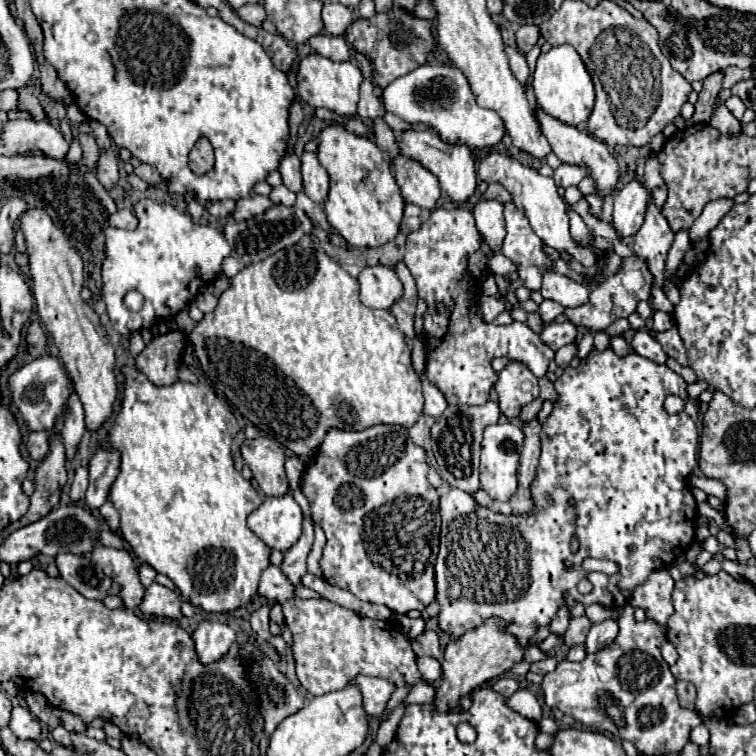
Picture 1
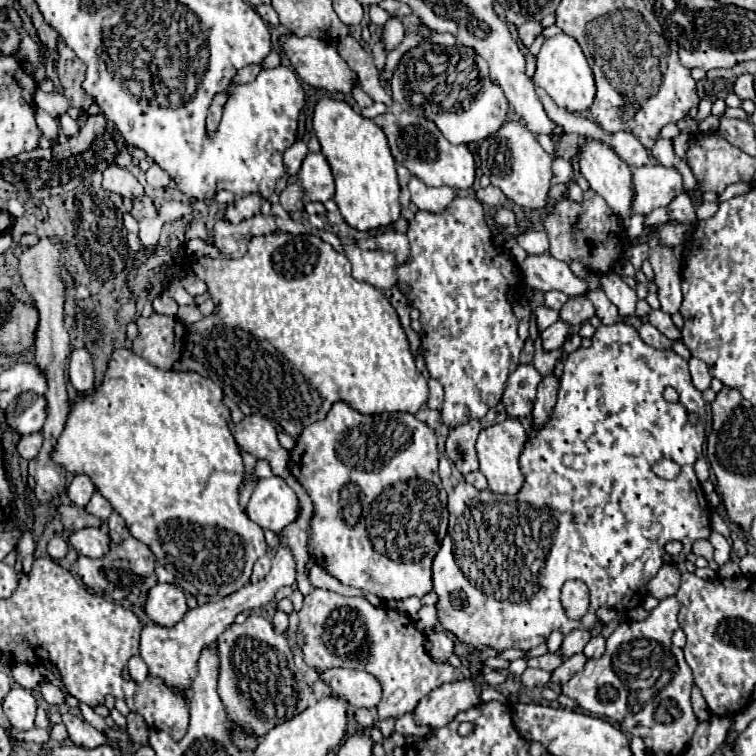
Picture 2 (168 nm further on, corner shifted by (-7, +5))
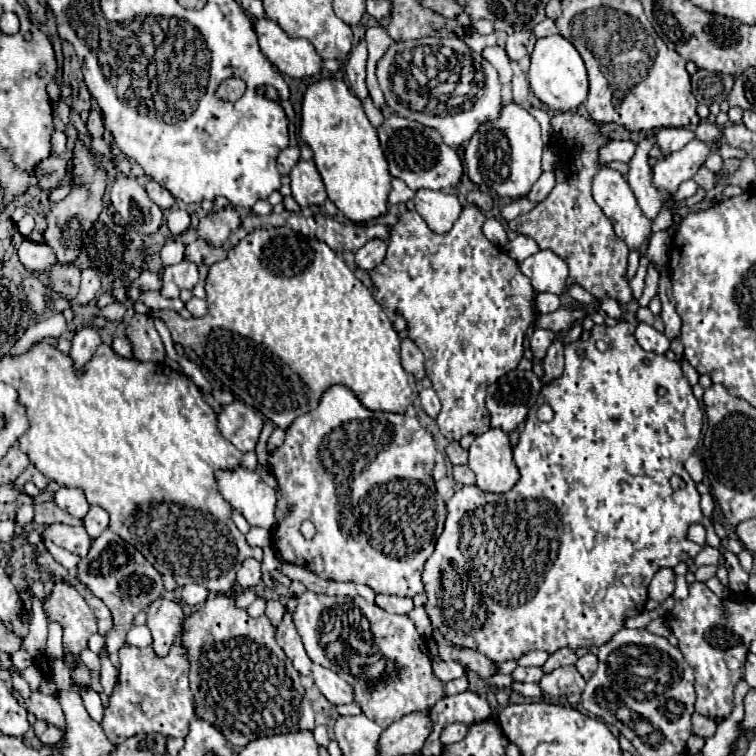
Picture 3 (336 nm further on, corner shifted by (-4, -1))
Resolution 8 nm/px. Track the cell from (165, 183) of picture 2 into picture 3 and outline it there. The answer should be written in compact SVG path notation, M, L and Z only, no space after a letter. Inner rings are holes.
M150 180L150 182L146 184L146 192L148 192L148 196L150 196L162 210L166 210L166 208L170 208L170 206L174 204L174 196L172 196L164 186L160 186L160 184L154 182L154 180Z

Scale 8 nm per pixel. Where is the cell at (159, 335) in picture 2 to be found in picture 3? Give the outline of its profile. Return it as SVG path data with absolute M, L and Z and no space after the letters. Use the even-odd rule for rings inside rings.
M134 314L130 324L126 326L126 336L132 342L136 360L152 360L162 362L166 356L160 334L154 328L154 320L148 314Z

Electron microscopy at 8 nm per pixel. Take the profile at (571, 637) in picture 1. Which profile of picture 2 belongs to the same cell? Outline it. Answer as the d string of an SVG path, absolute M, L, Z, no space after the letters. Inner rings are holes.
M573 630L573 632L569 632L565 636L563 644L561 644L561 656L569 658L569 656L573 656L577 652L583 652L589 638L591 638L591 630Z

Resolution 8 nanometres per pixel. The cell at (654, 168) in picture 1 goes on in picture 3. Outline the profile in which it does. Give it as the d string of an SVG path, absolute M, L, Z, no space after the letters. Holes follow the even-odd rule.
M693 179L687 180L678 188L678 192L676 192L676 200L684 200L684 198L690 198L690 196L694 196L696 194L696 190L698 190L698 184Z

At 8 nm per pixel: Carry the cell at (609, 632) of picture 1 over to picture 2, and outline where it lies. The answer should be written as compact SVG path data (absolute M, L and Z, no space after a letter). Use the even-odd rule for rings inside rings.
M601 634L593 636L583 652L587 658L599 658L605 652L605 636L601 636Z

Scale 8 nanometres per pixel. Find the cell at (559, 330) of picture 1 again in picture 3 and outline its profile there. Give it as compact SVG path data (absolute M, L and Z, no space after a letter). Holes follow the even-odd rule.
M536 328L534 334L532 334L532 338L530 338L530 350L532 350L534 358L544 358L544 354L546 354L546 350L548 350L548 346L552 344L554 338L556 338L554 332Z

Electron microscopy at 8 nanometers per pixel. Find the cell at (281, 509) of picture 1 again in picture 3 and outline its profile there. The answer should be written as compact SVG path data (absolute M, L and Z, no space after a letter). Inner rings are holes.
M242 464L230 470L216 470L218 490L224 500L240 512L250 526L272 530L276 524L276 494L274 490L254 472Z

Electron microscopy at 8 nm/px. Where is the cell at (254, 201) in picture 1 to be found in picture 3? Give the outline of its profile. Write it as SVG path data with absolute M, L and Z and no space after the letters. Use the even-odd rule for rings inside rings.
M226 206L218 212L204 216L196 228L198 238L208 242L210 246L222 246L226 238L240 226L240 216L232 206Z

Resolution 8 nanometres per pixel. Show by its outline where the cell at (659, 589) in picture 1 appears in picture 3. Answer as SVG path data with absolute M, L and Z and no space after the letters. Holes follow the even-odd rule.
M662 568L662 570L658 570L658 572L654 574L652 584L650 584L650 588L648 588L648 596L650 596L652 600L656 600L656 602L662 602L662 600L666 600L668 596L672 596L674 584L676 584L676 580L674 580L672 568Z

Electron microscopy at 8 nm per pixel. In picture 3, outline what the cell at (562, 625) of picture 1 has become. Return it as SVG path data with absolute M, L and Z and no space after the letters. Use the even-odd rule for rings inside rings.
M538 650L538 652L528 652L528 654L520 656L516 662L518 662L518 666L542 666L546 662L546 658L548 658L548 654Z

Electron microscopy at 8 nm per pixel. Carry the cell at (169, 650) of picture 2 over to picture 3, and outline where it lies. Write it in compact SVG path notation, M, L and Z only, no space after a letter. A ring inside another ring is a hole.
M178 642L164 658L156 656L152 646L122 646L118 650L118 682L108 698L102 720L102 728L110 742L120 744L140 732L160 732L170 738L184 738L188 734L188 726L196 714L188 686L188 662L184 652L186 650Z

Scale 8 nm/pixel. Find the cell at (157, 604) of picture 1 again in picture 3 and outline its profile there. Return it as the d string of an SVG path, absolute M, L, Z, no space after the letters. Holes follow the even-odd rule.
M158 598L148 608L148 628L152 630L152 648L156 656L166 656L172 644L180 634L180 626L184 620L182 606L174 600Z

